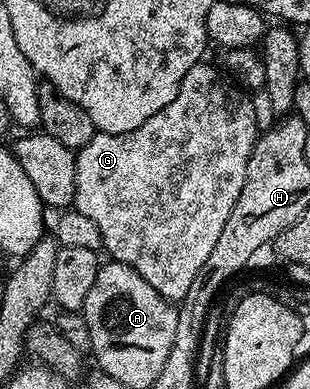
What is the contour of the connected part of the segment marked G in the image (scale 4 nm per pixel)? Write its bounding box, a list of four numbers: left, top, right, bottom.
[74,60,258,304]

